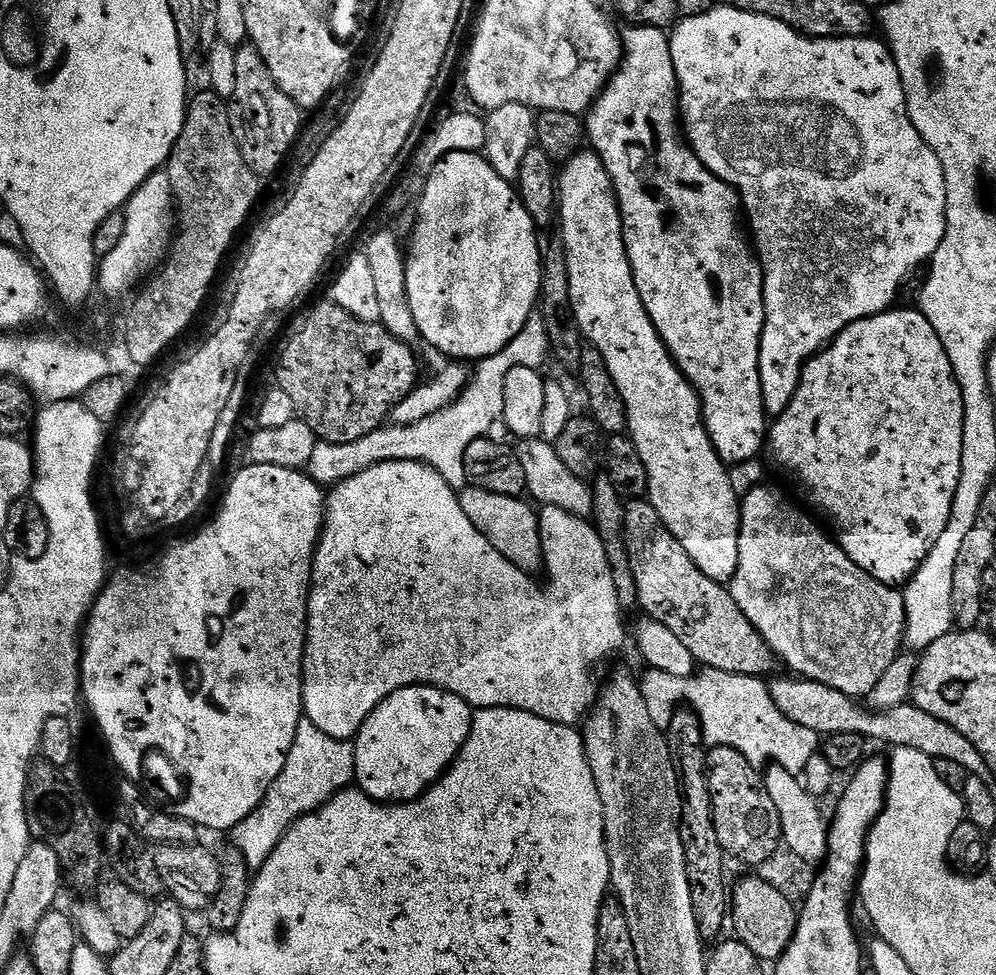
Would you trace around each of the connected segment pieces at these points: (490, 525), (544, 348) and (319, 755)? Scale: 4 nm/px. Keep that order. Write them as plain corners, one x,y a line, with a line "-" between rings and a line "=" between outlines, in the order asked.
475,486
465,487
459,497
462,510
466,510
470,522
474,522
474,526
492,543
498,554
529,574
536,574
542,568
546,560
546,547
544,548
544,540
540,537
540,520
535,512
537,509
527,499
494,494
=
533,314
524,329
501,352
487,356
471,369
467,386
453,404
448,404
436,414
430,414
430,418
422,418
413,424
389,423
354,442
335,444
320,440
314,448
314,454
310,456
306,475
318,485
335,486
375,464
391,460
414,460
419,464
429,464
436,472
440,472
450,487
463,489
469,483
466,450
470,442
485,439
491,433
488,431
503,421
506,374
510,374
514,366
535,368
543,365
547,356
550,356
548,331
543,319
=
307,718
300,721
298,734
294,734
294,746
286,754
286,766
282,774
274,778
274,786
266,790
266,798
237,828
231,829
230,837
236,843
239,859
248,864
249,869
259,870
266,858
274,854
280,839
303,816
317,812
330,798
334,798
343,788
349,787
356,778
356,749
347,740
330,738

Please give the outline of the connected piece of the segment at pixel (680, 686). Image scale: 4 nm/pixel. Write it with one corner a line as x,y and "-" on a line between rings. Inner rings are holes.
648,668
645,673
640,689
650,709
650,718
654,718
659,728
666,730
677,708
685,704
700,719
705,745
730,746
754,765
773,764
787,772
802,774
810,759
821,751
820,733
786,718
774,702
771,687
759,676
739,676
713,668
704,668
691,676
666,674
657,668

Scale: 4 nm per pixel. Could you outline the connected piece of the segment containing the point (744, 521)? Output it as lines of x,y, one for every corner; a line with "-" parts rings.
757,486
751,488
749,492
743,493
740,500
738,570
730,582
730,591
734,602
738,602
742,614
746,614
746,618
750,618
750,622
762,634
764,641
768,643
783,663
785,660
793,668
791,671
797,677
813,680
814,682
822,682
834,690
842,690
842,694
853,698
866,698
870,694
870,690
874,690
874,686
878,683
878,678
882,678
882,674
886,674
886,669
890,666
890,662
894,662
897,656
901,655
902,645
904,644
904,630
908,622
906,610
904,609
904,593
899,587
884,584
878,578
866,574
866,570
862,570
862,566
854,563
831,535
828,537
807,516
809,513
803,507
800,509
798,505
791,504
778,489
768,487

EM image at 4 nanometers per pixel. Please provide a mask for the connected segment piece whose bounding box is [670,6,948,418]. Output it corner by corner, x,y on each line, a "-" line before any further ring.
723,6
685,15
676,26
670,32
672,61
680,90
678,108
682,113
682,128
686,133
687,143
719,180
724,180
740,195
742,212
754,241
754,251
764,267
764,329
760,339
760,381
764,391
764,411
769,417
775,418
784,413
786,406
790,406
800,385
800,373
804,371
805,364
821,348
835,340
846,326
867,316
877,316
880,312
889,311
897,303
896,295
900,292
900,283
907,278
908,271
918,267
923,260
924,263
931,261
948,225
948,199
942,162
910,122
904,83
900,80
896,60
883,39
868,40
867,35
813,38
797,32
775,16
762,16
759,12
744,12
740,8

